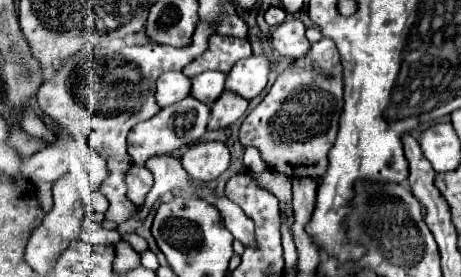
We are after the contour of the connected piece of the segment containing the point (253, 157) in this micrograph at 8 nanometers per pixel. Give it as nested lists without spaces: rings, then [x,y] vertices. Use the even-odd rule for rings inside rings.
[[[248,147],[245,149],[243,164],[249,171],[254,173],[260,173],[270,169],[262,160],[258,149],[254,147]]]

